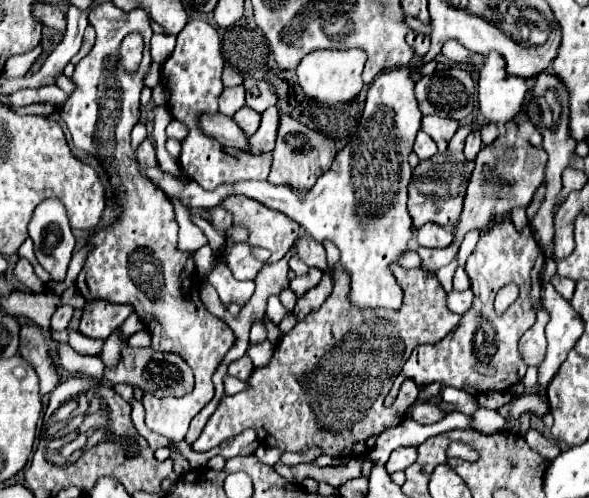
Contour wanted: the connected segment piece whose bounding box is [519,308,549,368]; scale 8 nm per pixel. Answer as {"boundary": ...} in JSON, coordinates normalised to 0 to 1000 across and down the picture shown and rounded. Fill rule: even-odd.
{"boundary":[[[919,618],[912,627],[912,651],[905,651],[905,659],[898,659],[881,683],[881,703],[885,703],[885,715],[895,735],[915,739],[915,731],[922,727],[922,707],[929,707],[929,679],[922,675],[929,643],[932,643],[932,635]]]}

